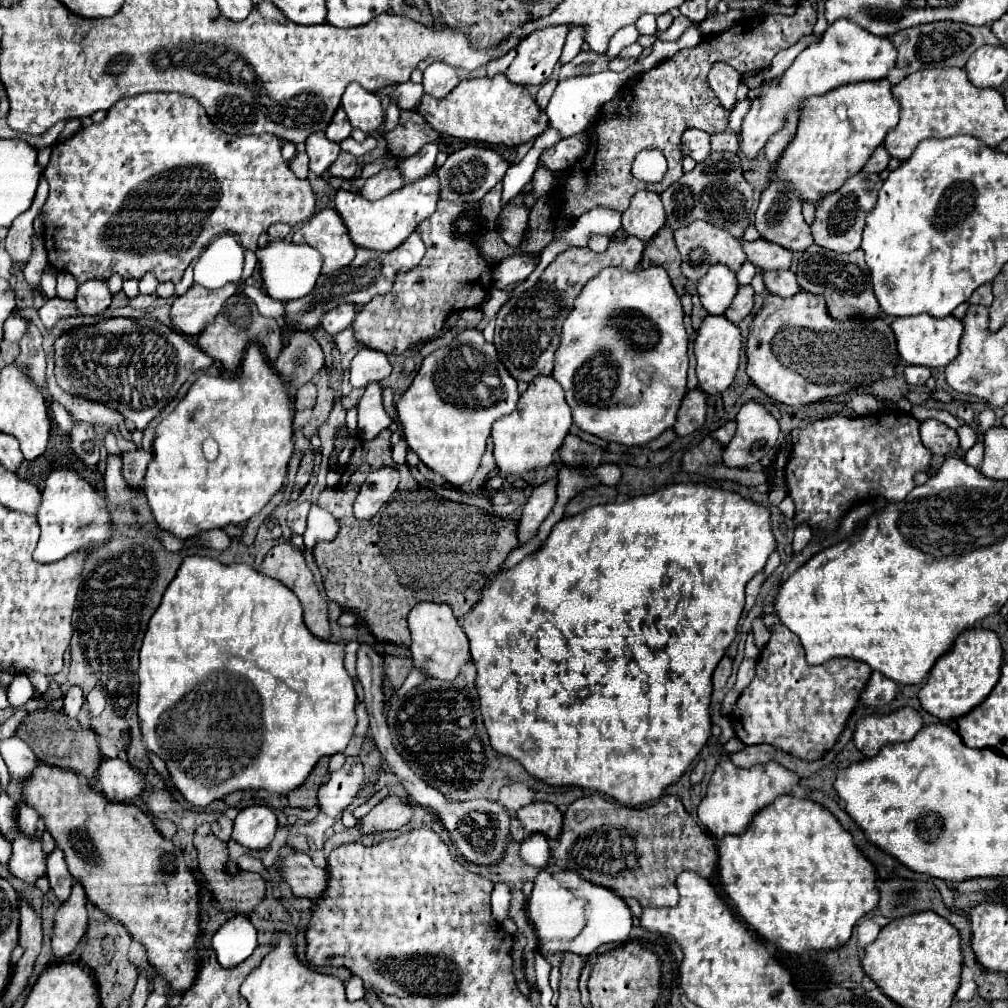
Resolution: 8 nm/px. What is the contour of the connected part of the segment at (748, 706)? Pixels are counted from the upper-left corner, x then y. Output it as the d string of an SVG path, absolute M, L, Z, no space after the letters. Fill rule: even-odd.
M773 624L769 632L771 638L759 654L755 678L741 692L731 712L731 726L735 736L747 746L769 744L801 760L817 760L833 748L845 730L871 678L871 668L851 658L837 658L821 666L811 666L805 660L801 642L789 628Z

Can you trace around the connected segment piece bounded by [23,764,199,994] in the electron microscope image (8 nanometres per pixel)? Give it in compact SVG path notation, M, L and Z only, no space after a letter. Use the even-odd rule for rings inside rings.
M39 764L37 770L31 774L29 780L25 780L25 790L23 790L23 800L29 802L45 820L45 826L47 830L51 832L51 836L55 838L57 842L57 848L63 850L65 854L65 862L69 866L69 872L75 880L79 880L87 892L87 900L97 906L103 914L119 920L127 930L129 934L133 936L133 940L141 942L145 948L147 948L147 956L149 956L149 962L151 966L155 968L157 974L163 976L163 980L167 982L167 986L173 990L173 992L185 992L185 988L195 980L195 970L197 970L197 950L195 950L195 944L199 940L199 922L197 922L197 916L199 916L199 900L197 900L197 892L199 892L199 886L197 886L197 880L195 876L191 874L191 870L185 866L185 860L183 860L183 850L181 846L175 842L175 840L167 840L161 836L161 832L153 826L151 818L141 812L137 806L131 806L131 804L111 804L103 794L95 792L89 784L81 784L79 776L73 774L73 772L65 772L65 770L59 770L59 768L53 768L53 766L45 766L45 764Z

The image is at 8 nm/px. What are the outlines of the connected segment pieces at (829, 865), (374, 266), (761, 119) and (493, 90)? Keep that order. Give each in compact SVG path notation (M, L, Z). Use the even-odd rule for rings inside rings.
M775 798L753 816L743 834L725 836L717 850L717 872L737 914L763 940L775 942L785 952L837 950L851 938L857 920L877 908L879 892L875 886L873 864L857 850L851 834L843 830L835 816L809 798Z
M413 232L413 236L409 236L409 240L405 240L405 244L401 244L401 248L395 248L393 252L365 252L365 248L359 248L355 254L355 260L333 272L327 276L319 276L313 292L309 292L309 296L303 296L301 300L293 300L285 304L285 326L289 330L289 334L293 332L315 332L321 326L321 316L323 312L333 310L339 304L367 304L373 296L377 294L385 294L393 288L395 276L399 272L409 272L413 270L421 258L425 254L425 246L423 240L419 236L419 232Z
M845 18L835 20L823 32L821 42L811 44L795 58L795 62L791 64L791 68L785 72L785 76L777 86L771 86L771 84L761 86L761 96L753 100L751 110L743 120L737 154L749 160L755 158L759 150L765 146L767 138L775 130L783 128L787 112L795 104L803 106L805 98L813 94L827 94L833 88L859 82L859 80L883 80L887 78L895 62L897 62L897 50L891 44L891 40L873 36L871 32L865 32L865 28L861 28L859 24L853 24L851 20L845 20Z
M505 74L461 80L445 100L423 96L417 112L421 112L439 134L485 144L505 144L509 148L531 142L549 128L547 114L537 106L529 90L525 86L511 84Z

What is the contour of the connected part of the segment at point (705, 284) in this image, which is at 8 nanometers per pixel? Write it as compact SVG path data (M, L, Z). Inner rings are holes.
M713 264L713 268L709 268L709 272L697 282L697 296L707 314L719 316L731 306L737 288L739 284L733 272L721 264Z

